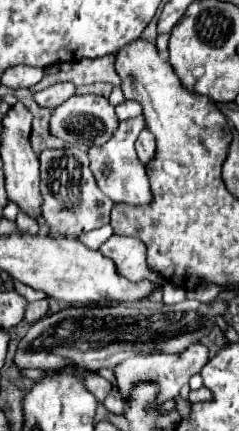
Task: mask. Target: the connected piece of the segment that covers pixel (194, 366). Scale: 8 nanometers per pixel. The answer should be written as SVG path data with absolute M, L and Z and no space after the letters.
M202 343L198 345L190 345L190 349L186 349L186 353L180 353L180 355L166 355L166 353L156 353L156 355L150 355L150 357L132 357L130 361L124 361L122 365L118 365L114 371L116 371L116 381L118 381L118 387L122 389L122 397L128 395L128 389L138 383L138 381L156 381L160 385L160 395L158 395L158 405L168 401L168 399L174 399L178 397L180 389L184 385L188 385L190 377L194 377L196 373L202 371L202 367L208 363L210 355L208 355L208 347L204 347Z

